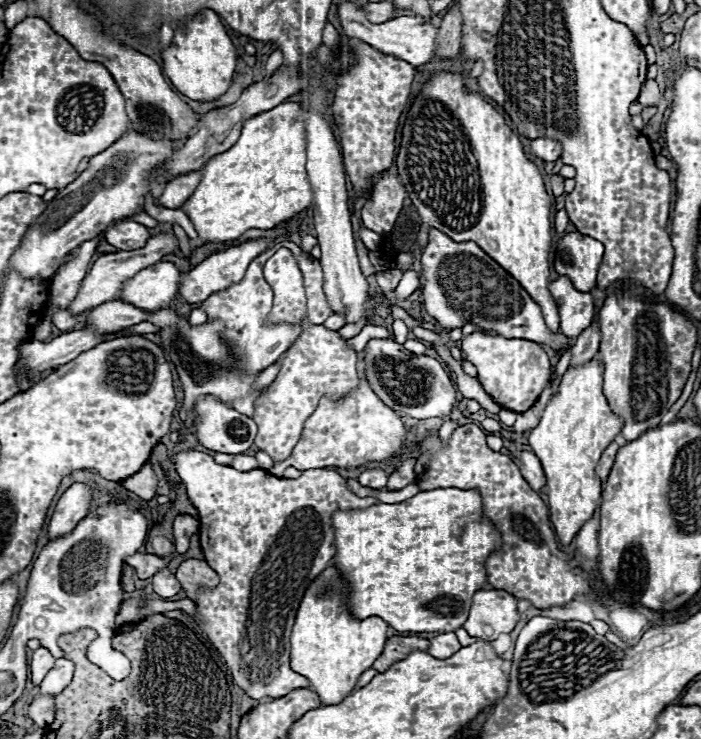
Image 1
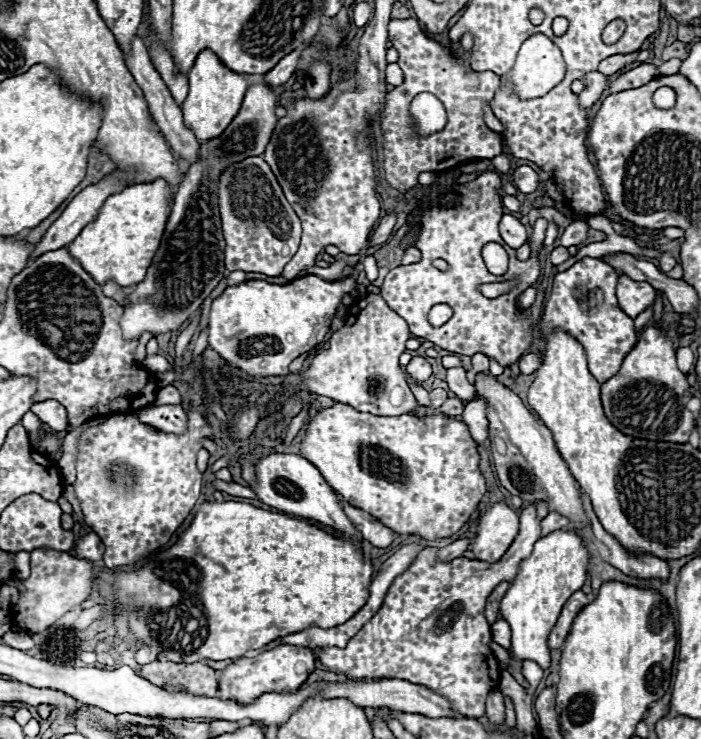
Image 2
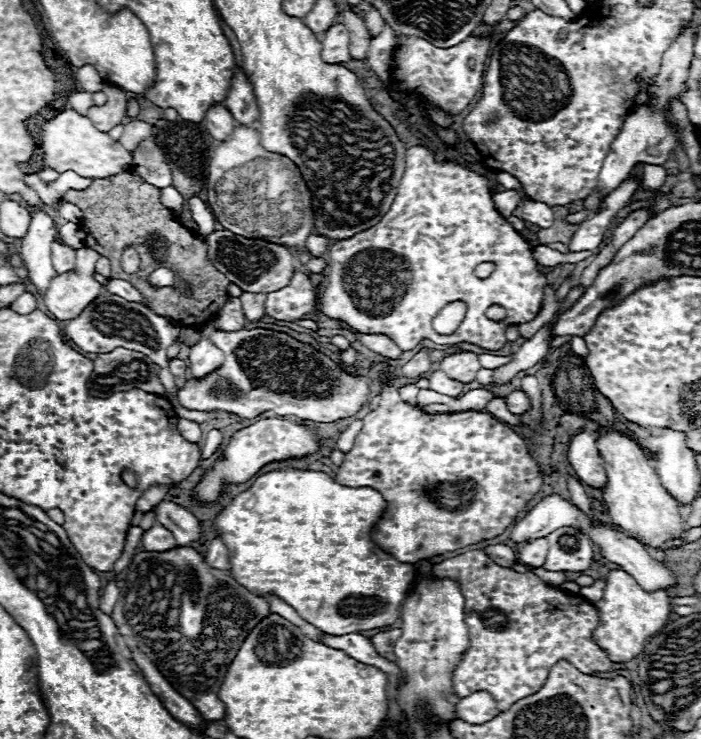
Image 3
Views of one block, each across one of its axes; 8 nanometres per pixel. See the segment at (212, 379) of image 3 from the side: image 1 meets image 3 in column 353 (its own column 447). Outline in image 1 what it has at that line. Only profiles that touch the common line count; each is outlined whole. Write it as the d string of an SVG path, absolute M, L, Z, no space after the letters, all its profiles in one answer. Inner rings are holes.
M372 338L366 346L366 376L374 392L402 416L426 420L444 418L456 408L456 388L442 368L430 356L416 356L392 338Z

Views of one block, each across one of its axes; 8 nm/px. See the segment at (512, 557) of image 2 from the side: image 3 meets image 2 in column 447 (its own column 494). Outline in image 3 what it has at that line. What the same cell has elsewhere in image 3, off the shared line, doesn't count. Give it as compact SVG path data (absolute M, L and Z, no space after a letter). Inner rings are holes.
M482 550L448 558L436 564L432 574L456 580L464 594L464 622L470 632L470 650L452 676L458 698L488 690L504 712L516 700L538 692L558 660L568 660L590 676L612 670L606 652L592 640L600 614L582 596L542 582L534 572L520 574L502 568ZM524 580L526 586L522 586Z

